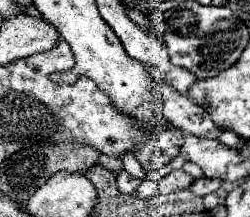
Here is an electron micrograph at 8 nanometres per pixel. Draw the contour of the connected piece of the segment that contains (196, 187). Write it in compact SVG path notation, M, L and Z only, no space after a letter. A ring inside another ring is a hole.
M201 177L201 179L195 179L195 181L193 181L193 185L189 187L189 191L191 191L191 193L195 193L195 195L199 195L199 197L205 197L205 195L209 195L209 193L217 191L219 187L221 187L221 181Z

